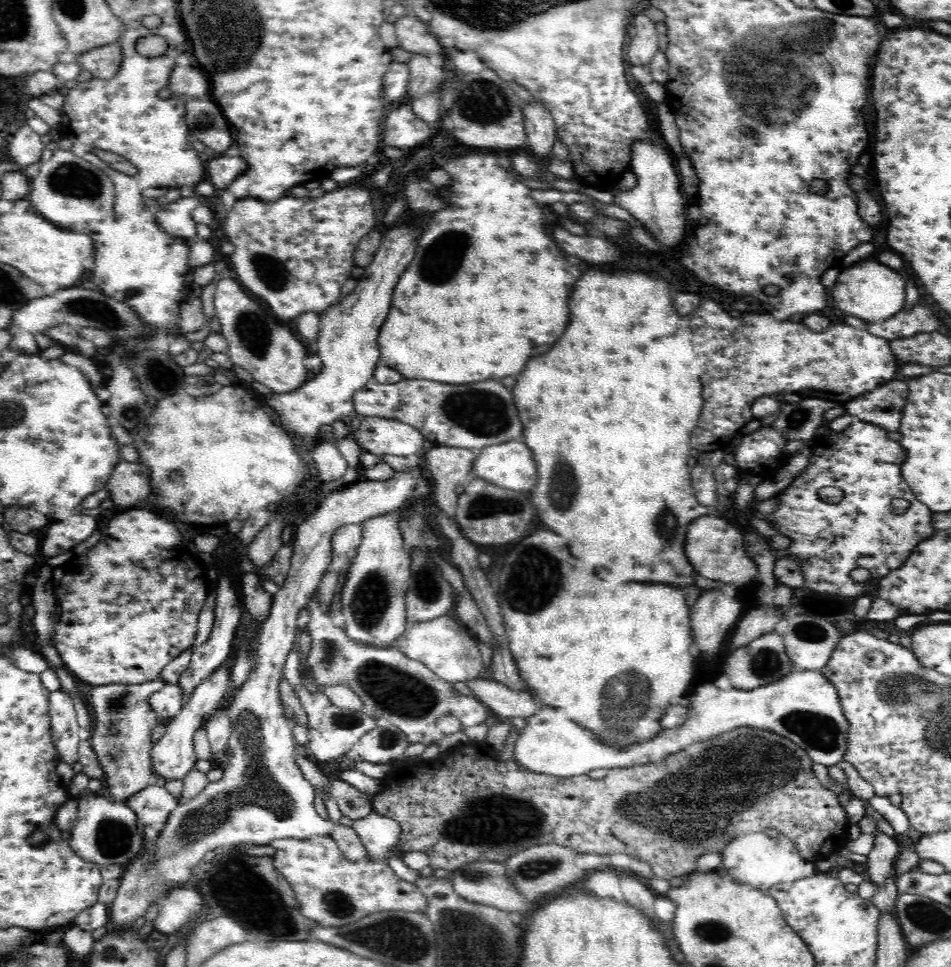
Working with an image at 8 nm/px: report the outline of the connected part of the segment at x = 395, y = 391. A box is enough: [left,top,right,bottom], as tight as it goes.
[353,376,523,451]

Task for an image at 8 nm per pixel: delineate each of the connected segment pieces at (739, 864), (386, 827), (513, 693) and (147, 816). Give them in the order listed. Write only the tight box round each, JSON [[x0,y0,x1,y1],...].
[[720,832,817,890],[351,811,401,862],[469,679,541,717],[125,784,178,826]]

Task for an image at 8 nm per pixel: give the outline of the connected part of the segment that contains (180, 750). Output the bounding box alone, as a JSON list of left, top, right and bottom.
[151,662,231,780]

